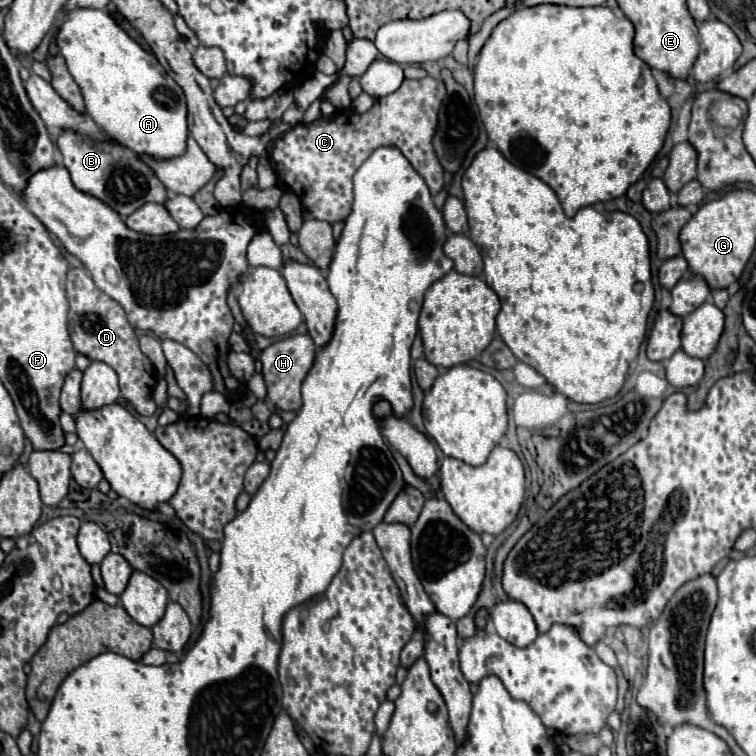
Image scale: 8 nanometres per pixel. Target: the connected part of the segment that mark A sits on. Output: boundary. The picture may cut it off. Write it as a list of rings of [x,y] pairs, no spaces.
[[[73,9],[67,13],[57,45],[81,87],[87,113],[113,141],[153,159],[173,159],[185,153],[189,129],[183,89],[165,73],[155,55],[135,43],[107,11]]]

